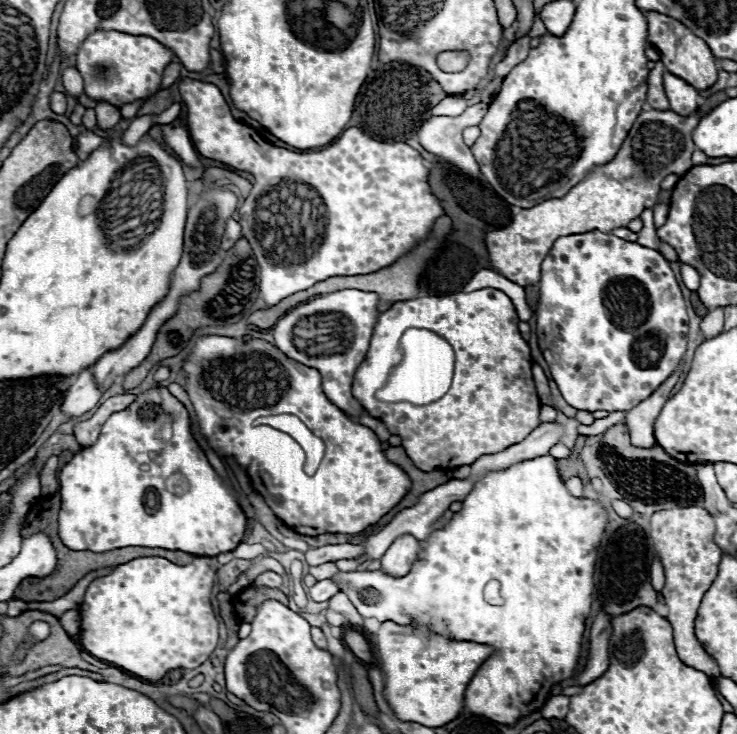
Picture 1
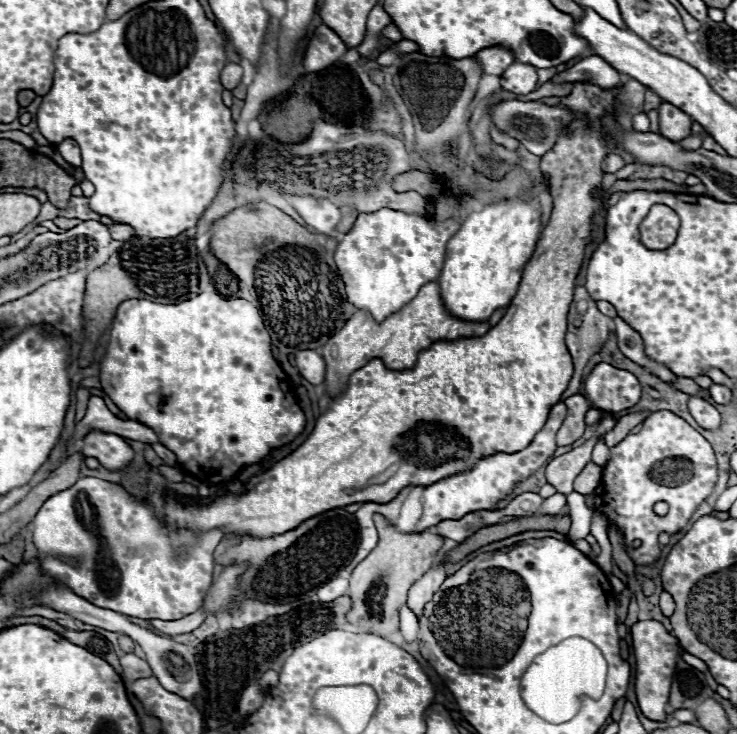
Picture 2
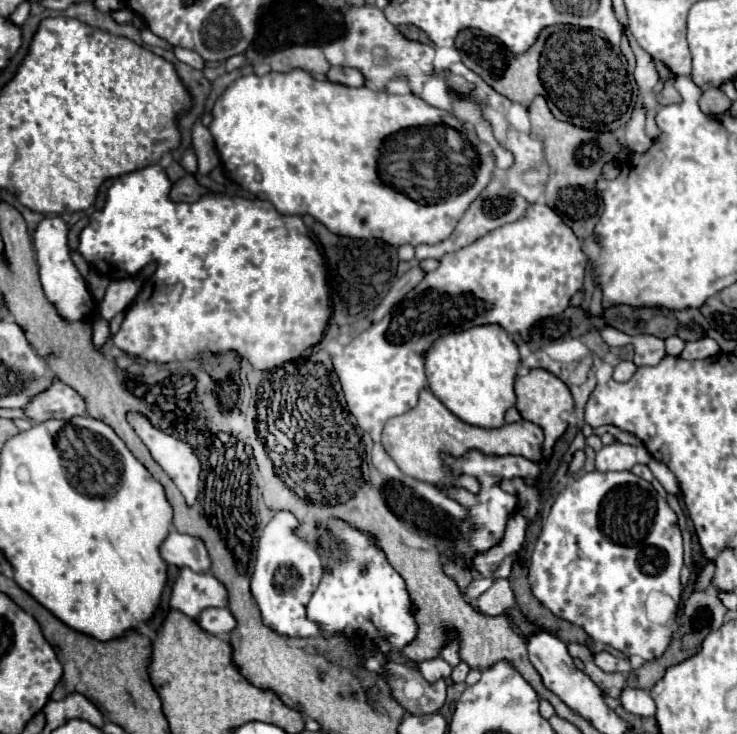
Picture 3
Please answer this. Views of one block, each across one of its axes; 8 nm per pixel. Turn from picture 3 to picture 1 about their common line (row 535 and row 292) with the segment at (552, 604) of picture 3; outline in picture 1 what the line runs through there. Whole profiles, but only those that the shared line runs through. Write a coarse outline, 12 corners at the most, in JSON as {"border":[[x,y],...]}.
{"border":[[598,230],[542,262],[564,400],[624,412],[686,352],[658,250]]}

